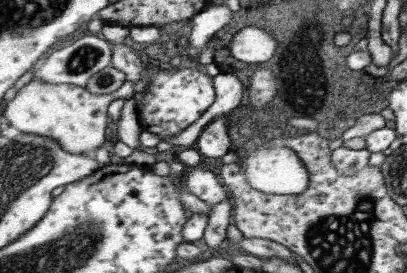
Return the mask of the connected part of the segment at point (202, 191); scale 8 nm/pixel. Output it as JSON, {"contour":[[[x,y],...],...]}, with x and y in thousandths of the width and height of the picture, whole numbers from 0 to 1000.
{"contour":[[[491,601],[459,645],[459,685],[509,747],[538,747],[555,733],[555,681],[545,674],[541,652],[521,619],[501,619]]]}

